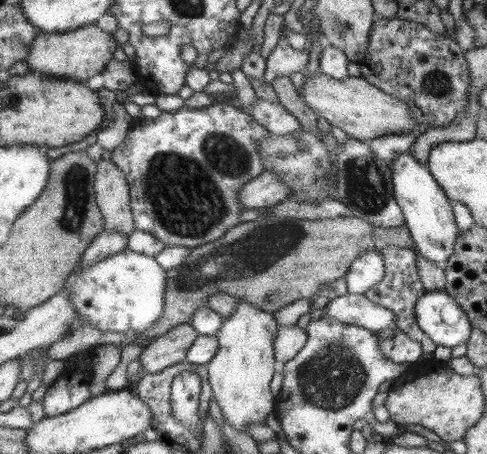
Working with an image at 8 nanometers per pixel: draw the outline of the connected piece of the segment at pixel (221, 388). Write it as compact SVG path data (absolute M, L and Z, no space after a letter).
M237 299L237 306L233 312L229 312L227 318L221 319L221 326L215 332L217 339L217 352L207 363L207 375L209 376L210 390L213 391L215 402L221 409L223 421L230 424L233 430L247 434L246 424L263 424L265 416L273 410L273 394L269 392L269 382L273 376L273 338L277 332L277 324L273 320L273 313L259 310L251 304Z

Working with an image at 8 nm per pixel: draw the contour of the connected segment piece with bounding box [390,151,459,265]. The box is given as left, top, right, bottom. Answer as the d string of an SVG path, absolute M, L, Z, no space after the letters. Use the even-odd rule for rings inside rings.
M408 151L399 154L390 162L392 168L391 182L393 182L394 196L402 209L404 223L409 230L409 236L411 236L417 252L425 260L442 265L453 252L459 232L453 220L453 211L445 192L435 182L429 168L422 163L417 162L417 158L413 158Z

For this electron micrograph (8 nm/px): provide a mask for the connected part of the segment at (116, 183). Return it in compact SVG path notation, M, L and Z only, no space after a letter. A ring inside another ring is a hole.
M98 160L98 174L94 175L95 202L98 203L99 212L103 216L104 228L128 237L135 229L130 211L129 184L114 165L115 162L111 160Z

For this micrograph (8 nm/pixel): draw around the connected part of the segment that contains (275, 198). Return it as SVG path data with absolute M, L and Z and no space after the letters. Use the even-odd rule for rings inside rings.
M271 168L252 178L239 188L237 201L243 210L276 205L279 200L289 197L289 186L283 183Z

